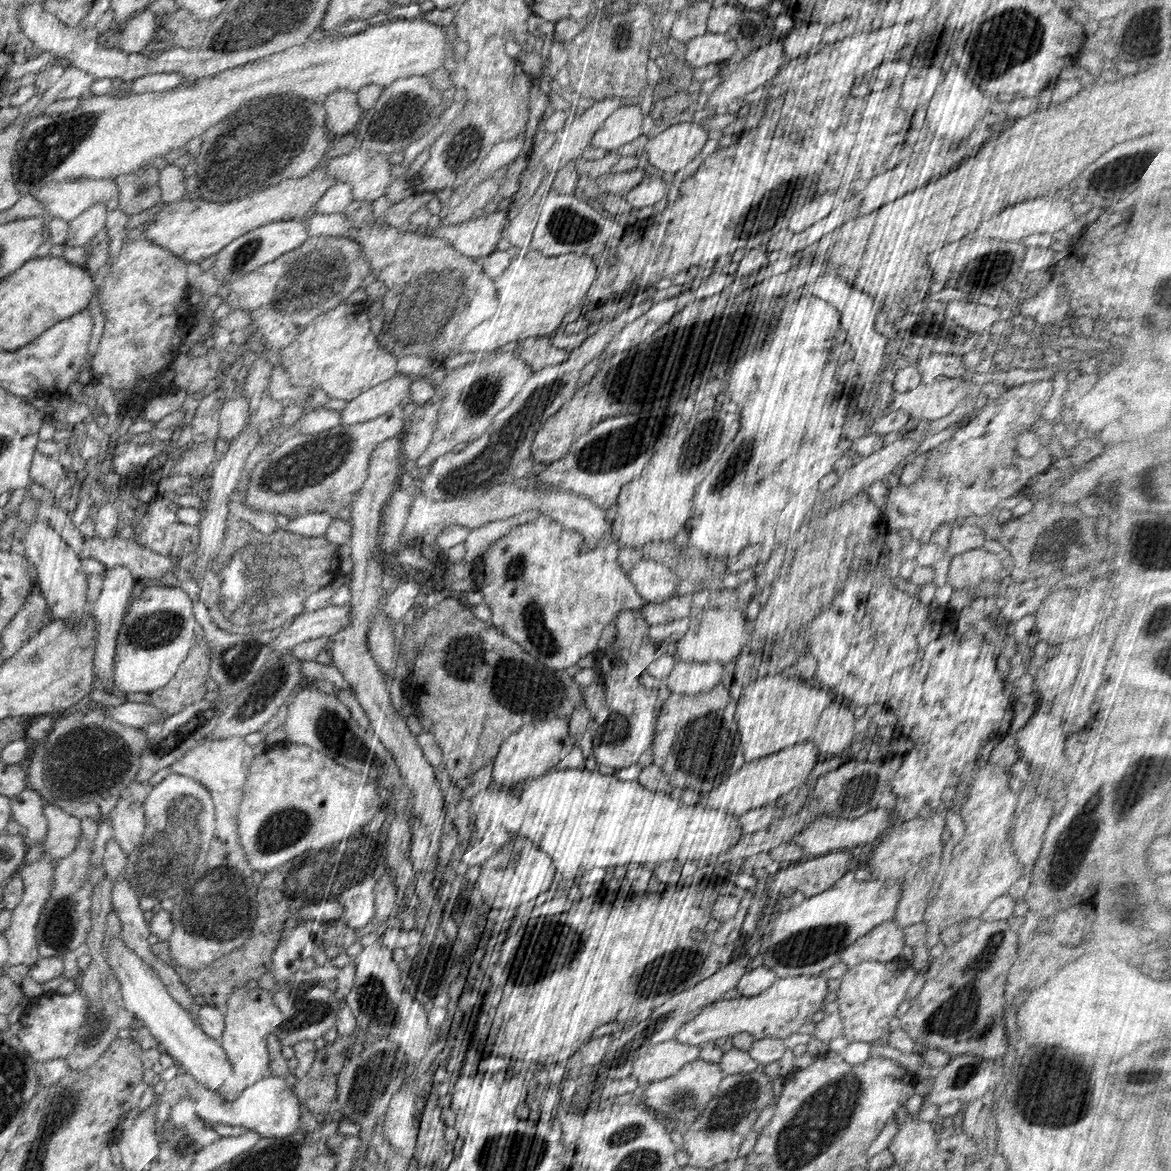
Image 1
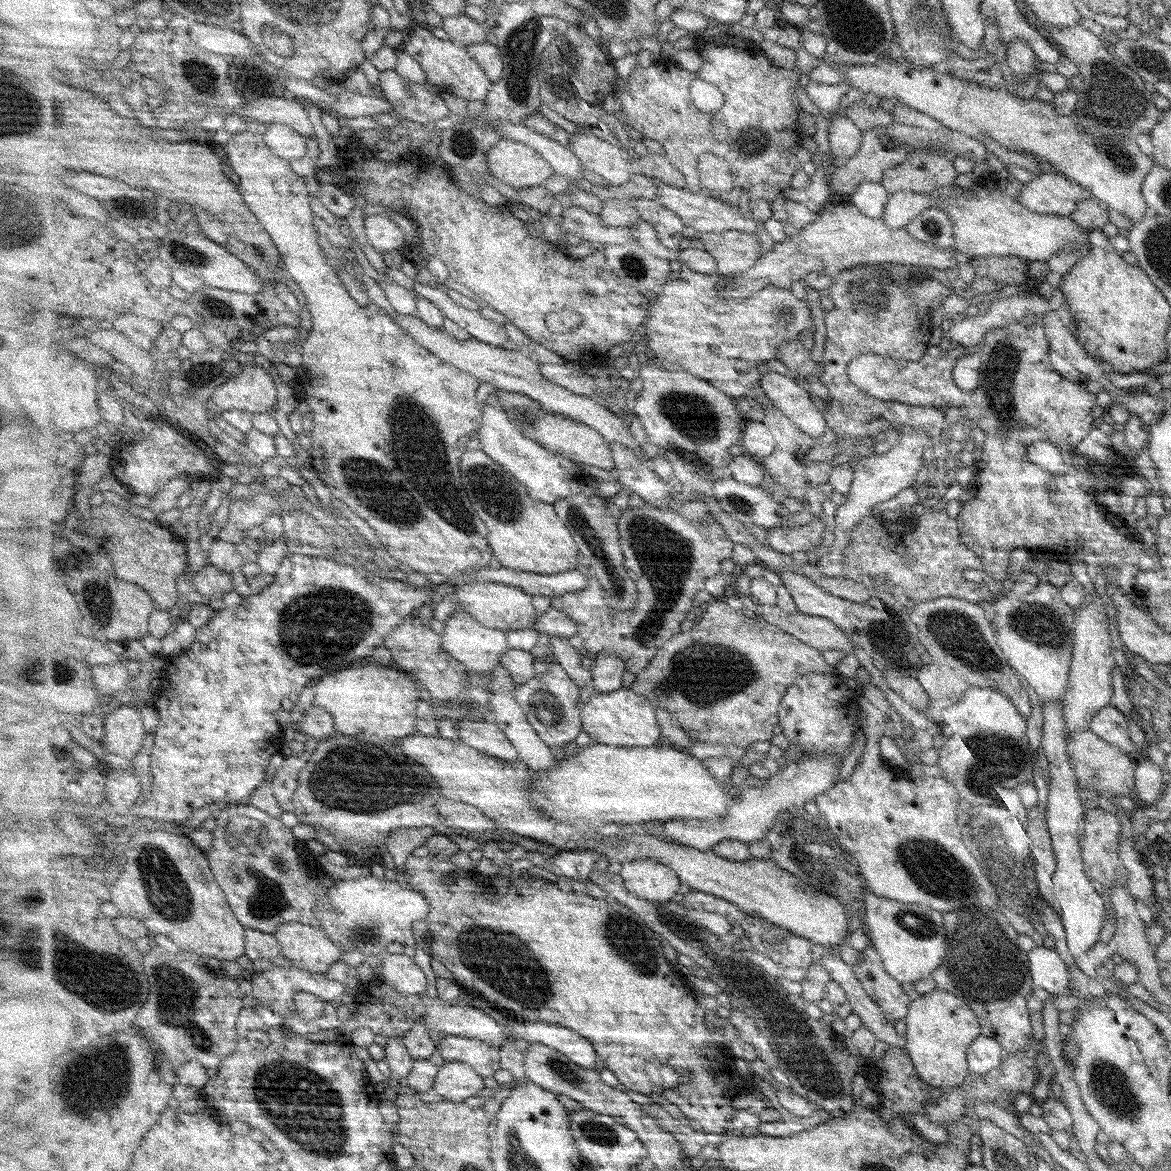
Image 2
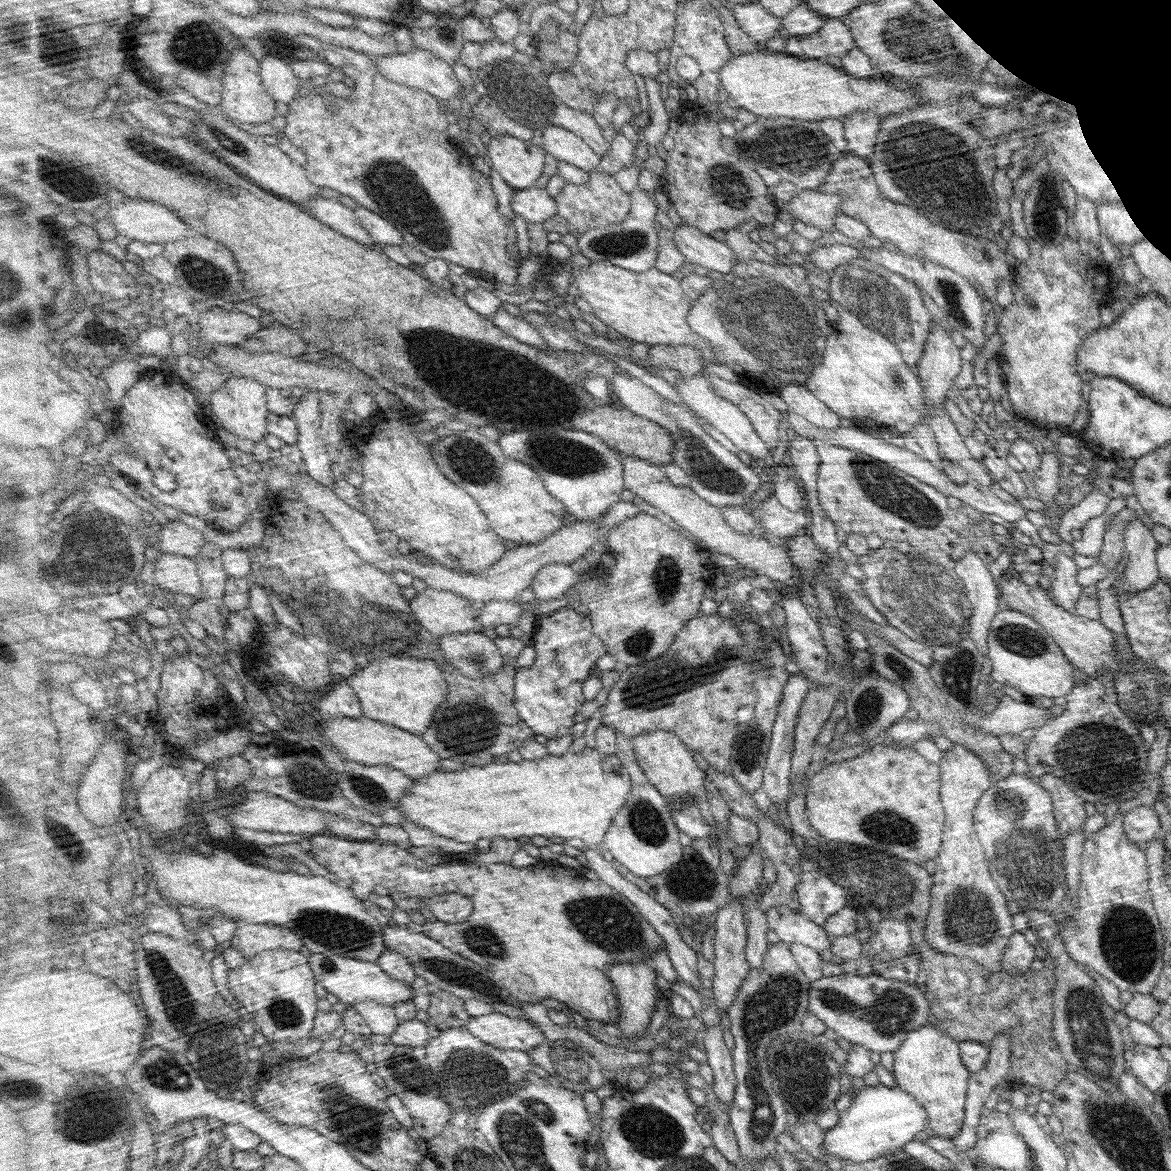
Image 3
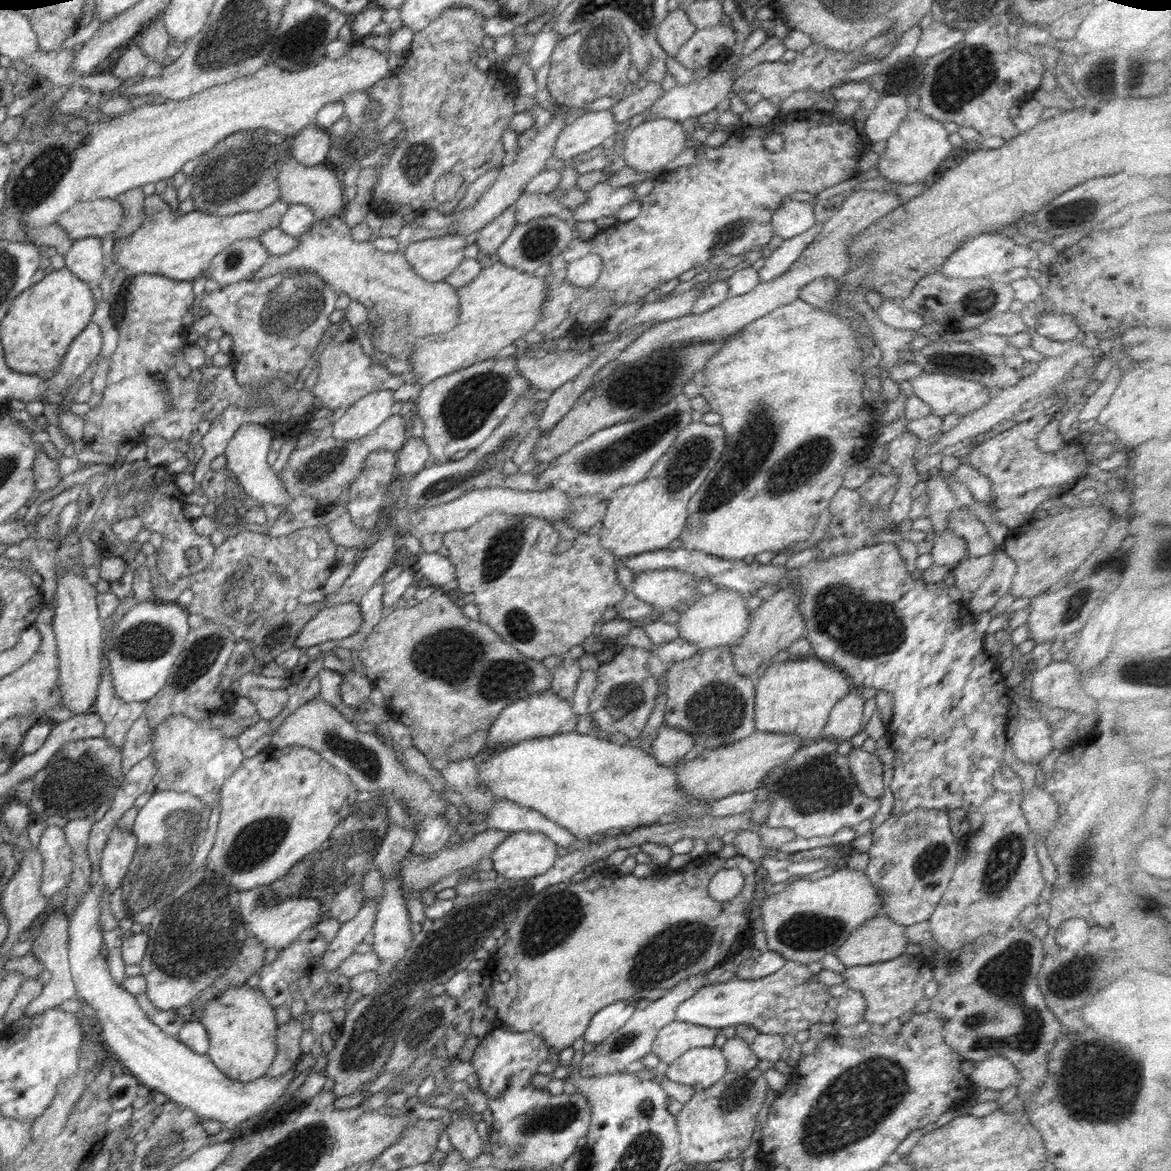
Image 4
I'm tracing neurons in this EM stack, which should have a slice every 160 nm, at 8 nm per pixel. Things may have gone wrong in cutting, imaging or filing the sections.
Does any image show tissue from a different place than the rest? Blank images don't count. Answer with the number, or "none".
none

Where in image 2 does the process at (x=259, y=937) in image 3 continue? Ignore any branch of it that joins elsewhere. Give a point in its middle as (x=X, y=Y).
(x=311, y=949)

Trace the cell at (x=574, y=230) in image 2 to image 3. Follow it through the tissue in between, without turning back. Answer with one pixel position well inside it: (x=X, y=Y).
(x=537, y=205)

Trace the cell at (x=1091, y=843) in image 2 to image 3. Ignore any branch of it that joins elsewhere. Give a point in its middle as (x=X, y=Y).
(x=1141, y=824)

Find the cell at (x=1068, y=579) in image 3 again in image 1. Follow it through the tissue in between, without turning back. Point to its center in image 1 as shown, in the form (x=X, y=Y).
(x=109, y=608)

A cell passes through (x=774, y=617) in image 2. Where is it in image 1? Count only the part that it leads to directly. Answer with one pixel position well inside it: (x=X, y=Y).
(x=321, y=625)

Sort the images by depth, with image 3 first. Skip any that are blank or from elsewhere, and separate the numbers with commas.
3, 1, 4, 2

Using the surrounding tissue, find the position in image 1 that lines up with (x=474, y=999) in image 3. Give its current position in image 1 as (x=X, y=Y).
(x=678, y=1029)

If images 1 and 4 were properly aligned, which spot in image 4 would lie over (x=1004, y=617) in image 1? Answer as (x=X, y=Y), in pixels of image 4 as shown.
(x=1007, y=624)

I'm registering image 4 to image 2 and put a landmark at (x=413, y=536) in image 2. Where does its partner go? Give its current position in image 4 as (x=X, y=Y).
(x=772, y=516)

